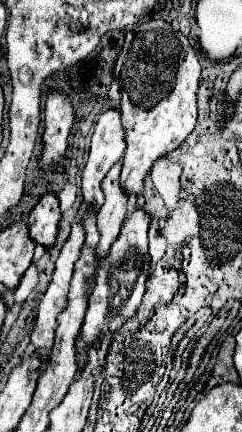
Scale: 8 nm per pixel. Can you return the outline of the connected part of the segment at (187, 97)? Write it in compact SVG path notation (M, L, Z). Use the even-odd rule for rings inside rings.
M149 20L125 34L125 44L113 72L121 82L121 120L127 130L121 188L127 196L141 196L155 160L177 150L193 132L197 120L195 94L201 66L189 40L165 20Z

